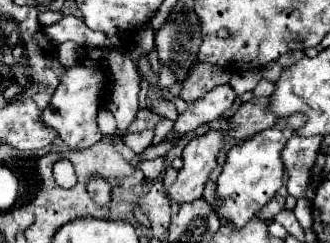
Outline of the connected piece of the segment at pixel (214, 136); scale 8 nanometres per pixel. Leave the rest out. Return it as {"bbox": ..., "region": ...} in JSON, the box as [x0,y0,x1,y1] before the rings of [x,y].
{"bbox":[169,130,225,204],"region":[[[211,130],[185,146],[181,156],[183,166],[179,168],[177,180],[169,190],[171,204],[191,202],[203,196],[203,188],[209,180],[209,174],[217,166],[217,154],[225,146],[223,134],[223,130]]]}

